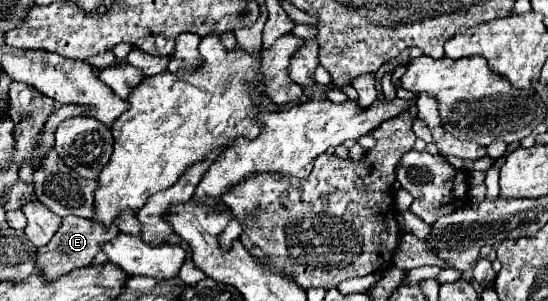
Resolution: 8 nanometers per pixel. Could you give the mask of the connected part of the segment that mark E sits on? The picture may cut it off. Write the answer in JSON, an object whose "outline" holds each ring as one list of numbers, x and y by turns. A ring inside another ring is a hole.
{"outline":[[66,216,62,220,60,230,54,234,54,238,46,246,38,248,38,268,42,270,42,274,48,280,56,280,64,274,70,274,76,268,84,268,100,252,102,242,110,242,118,232,120,232,118,226,110,226,106,230,102,224,98,224,94,220,86,220,86,218,78,218,78,216]]}

